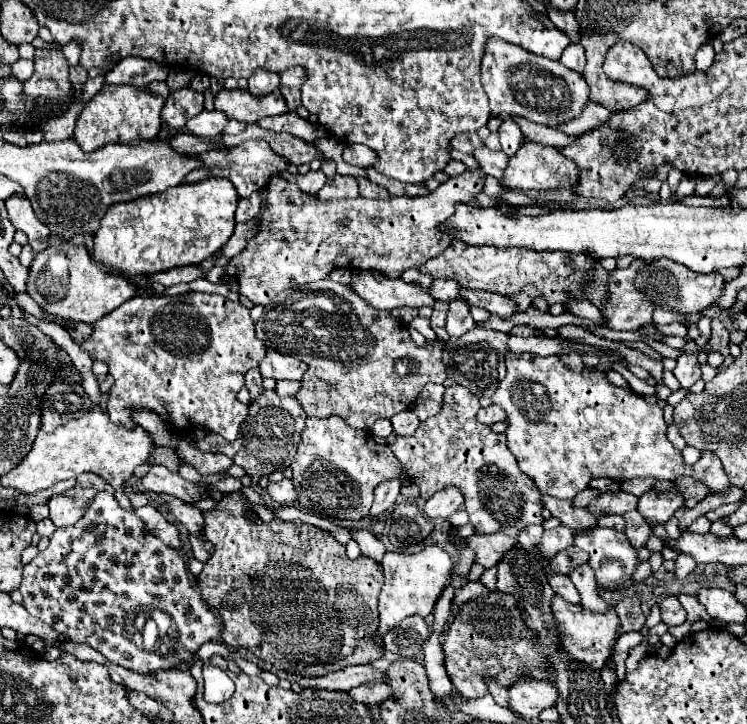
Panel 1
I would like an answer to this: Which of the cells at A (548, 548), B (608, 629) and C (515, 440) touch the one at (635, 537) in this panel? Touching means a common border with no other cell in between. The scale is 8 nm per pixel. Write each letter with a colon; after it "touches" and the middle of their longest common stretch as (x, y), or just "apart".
A: apart
B: apart
C: apart

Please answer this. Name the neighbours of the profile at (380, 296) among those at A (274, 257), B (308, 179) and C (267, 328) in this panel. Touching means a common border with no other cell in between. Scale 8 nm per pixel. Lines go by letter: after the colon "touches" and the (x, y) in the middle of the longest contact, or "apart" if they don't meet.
A: touches (378, 271)
B: apart
C: touches (366, 303)

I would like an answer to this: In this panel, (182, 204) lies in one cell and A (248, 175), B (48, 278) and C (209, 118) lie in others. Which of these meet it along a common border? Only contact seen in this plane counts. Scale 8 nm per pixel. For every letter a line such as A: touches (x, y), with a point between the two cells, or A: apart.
A: touches (229, 181)
B: touches (106, 267)
C: apart

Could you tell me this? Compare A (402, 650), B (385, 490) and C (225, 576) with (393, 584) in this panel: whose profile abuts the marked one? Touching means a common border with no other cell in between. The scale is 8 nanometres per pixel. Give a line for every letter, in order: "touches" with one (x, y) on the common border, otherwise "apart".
A: touches (397, 625)
B: apart
C: touches (377, 610)

